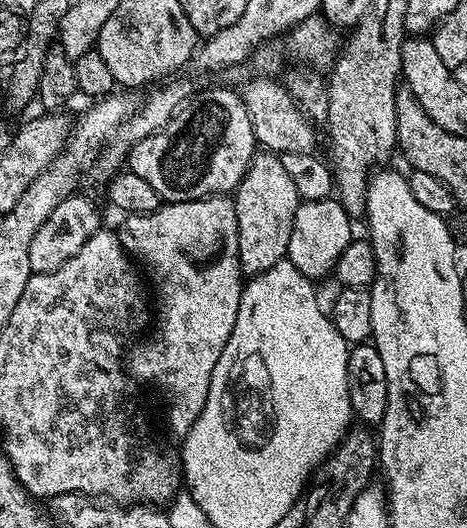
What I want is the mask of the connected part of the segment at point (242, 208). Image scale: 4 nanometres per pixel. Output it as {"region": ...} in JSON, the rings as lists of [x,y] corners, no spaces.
{"region":[[[261,150],[254,155],[245,177],[239,182],[232,197],[235,206],[235,218],[237,219],[237,237],[239,238],[239,262],[242,273],[252,278],[271,270],[275,262],[286,259],[289,243],[291,242],[291,226],[295,222],[295,210],[298,206],[295,182],[291,180],[291,174],[283,166],[281,156],[268,150]]]}

